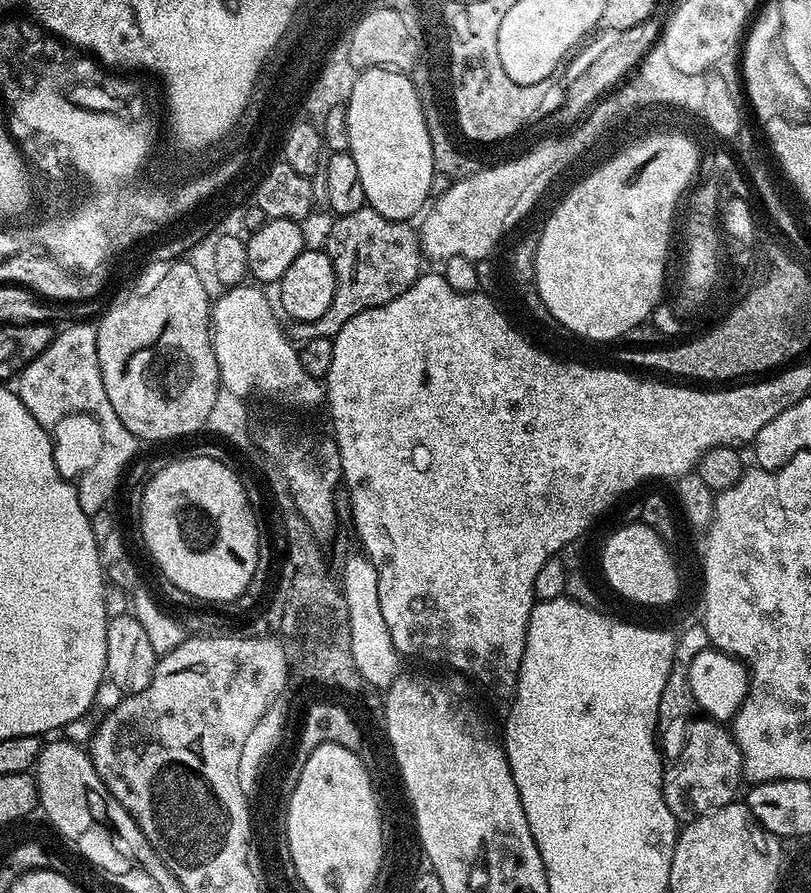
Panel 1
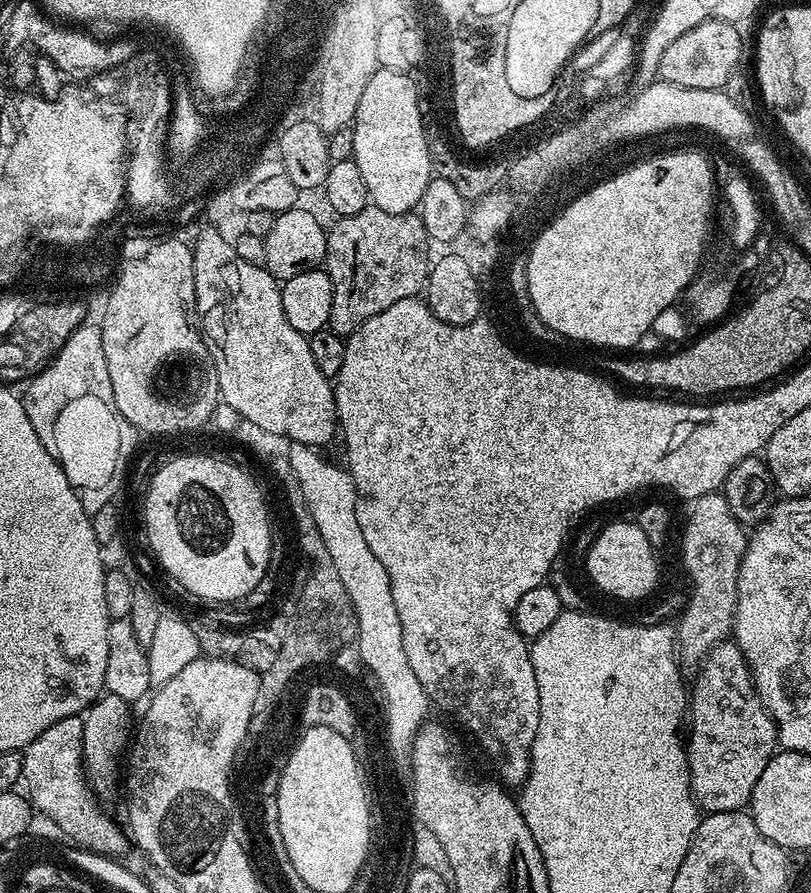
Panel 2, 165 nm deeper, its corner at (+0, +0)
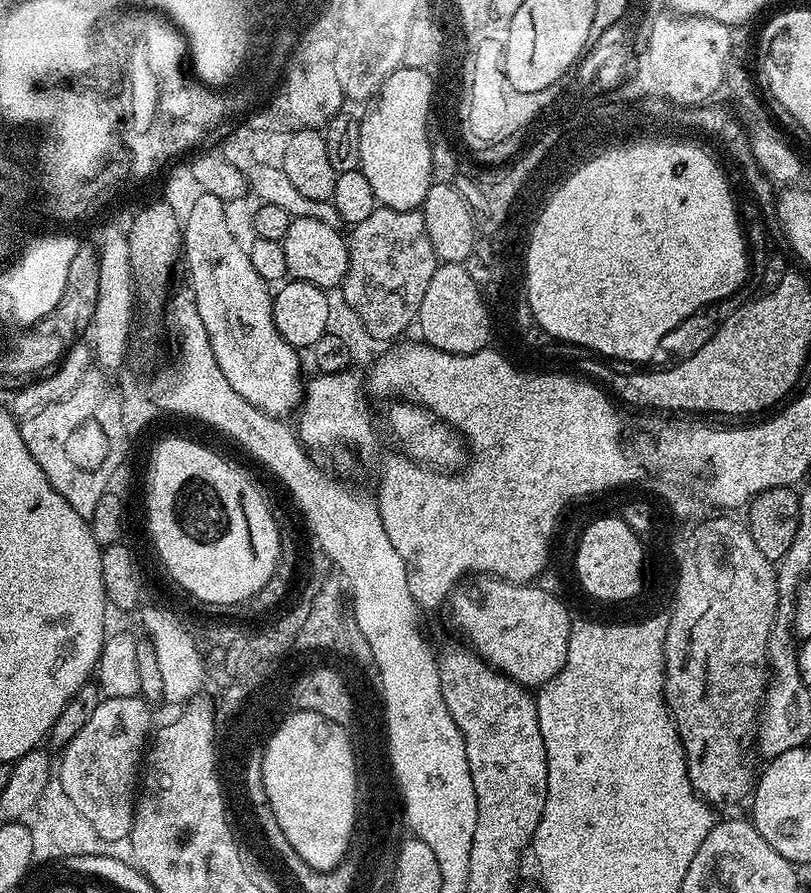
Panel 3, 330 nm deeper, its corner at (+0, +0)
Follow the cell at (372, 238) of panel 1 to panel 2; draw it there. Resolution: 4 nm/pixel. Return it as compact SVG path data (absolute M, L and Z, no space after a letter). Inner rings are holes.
M369 206L358 210L358 214L341 216L335 222L337 224L333 228L327 229L328 245L323 262L332 283L328 327L347 338L355 328L362 326L362 322L366 322L366 318L382 314L382 310L394 306L394 302L402 302L402 298L419 297L423 293L424 285L428 282L430 241L426 226L422 226L422 218L415 211L390 214L381 208Z

